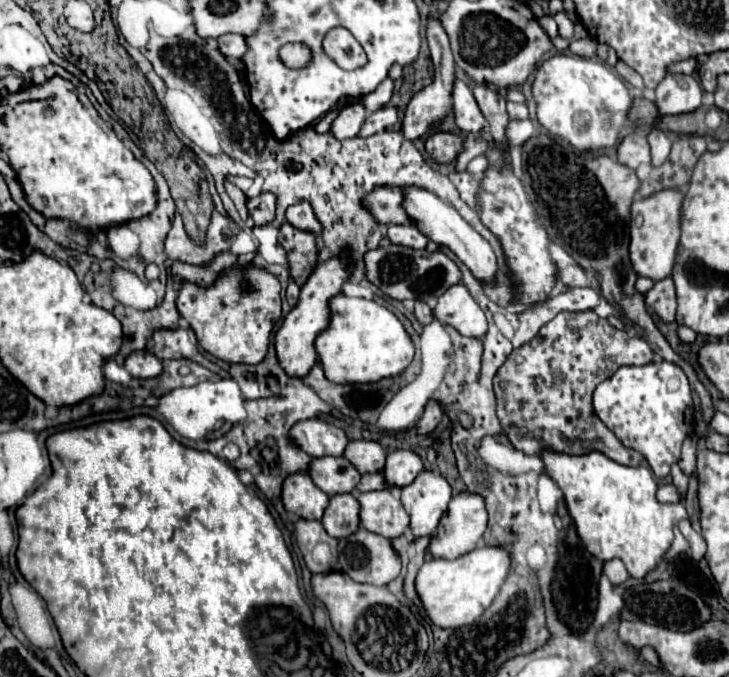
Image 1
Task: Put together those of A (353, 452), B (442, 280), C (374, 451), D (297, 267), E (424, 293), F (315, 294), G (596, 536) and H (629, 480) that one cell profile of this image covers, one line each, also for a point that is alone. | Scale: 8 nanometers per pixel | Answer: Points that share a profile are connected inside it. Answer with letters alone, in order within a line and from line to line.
A C
B E
D
F
G H

